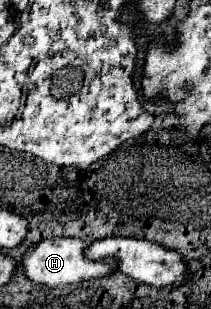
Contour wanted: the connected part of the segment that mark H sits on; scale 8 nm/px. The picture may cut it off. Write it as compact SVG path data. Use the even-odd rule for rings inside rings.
M54 238L54 240L40 240L38 244L28 246L22 258L22 268L26 278L32 280L34 284L60 288L68 284L78 284L82 280L108 276L114 270L114 260L102 262L84 260L84 242L80 238Z

